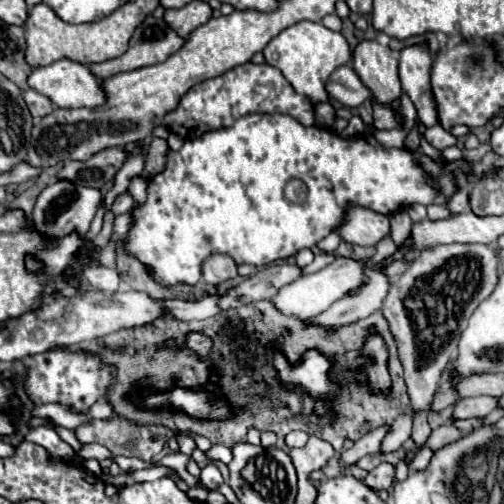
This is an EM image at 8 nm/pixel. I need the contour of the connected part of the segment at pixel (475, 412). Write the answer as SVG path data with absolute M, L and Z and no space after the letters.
M479 395L479 397L465 397L455 403L451 421L461 421L461 419L471 419L471 417L485 417L489 411L497 407L495 397Z

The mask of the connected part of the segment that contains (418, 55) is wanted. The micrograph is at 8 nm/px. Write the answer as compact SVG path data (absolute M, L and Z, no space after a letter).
M427 43L411 45L401 51L401 57L399 57L401 89L415 103L417 117L425 127L431 127L437 123L437 111L435 111L433 93L431 93L429 71L431 71L431 55L429 55Z

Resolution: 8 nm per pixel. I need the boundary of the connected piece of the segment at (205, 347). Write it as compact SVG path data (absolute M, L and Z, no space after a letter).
M189 331L181 347L191 349L199 359L205 359L211 355L211 337L207 337L203 331Z

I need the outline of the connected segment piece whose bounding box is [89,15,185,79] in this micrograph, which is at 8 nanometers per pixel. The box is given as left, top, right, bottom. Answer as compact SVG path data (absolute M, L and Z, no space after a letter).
M149 15L135 29L127 53L103 63L93 63L89 65L89 69L101 79L109 79L115 73L163 63L167 57L171 57L171 53L177 53L183 45L185 45L185 39L179 37L171 29L171 25L167 25L167 21Z

